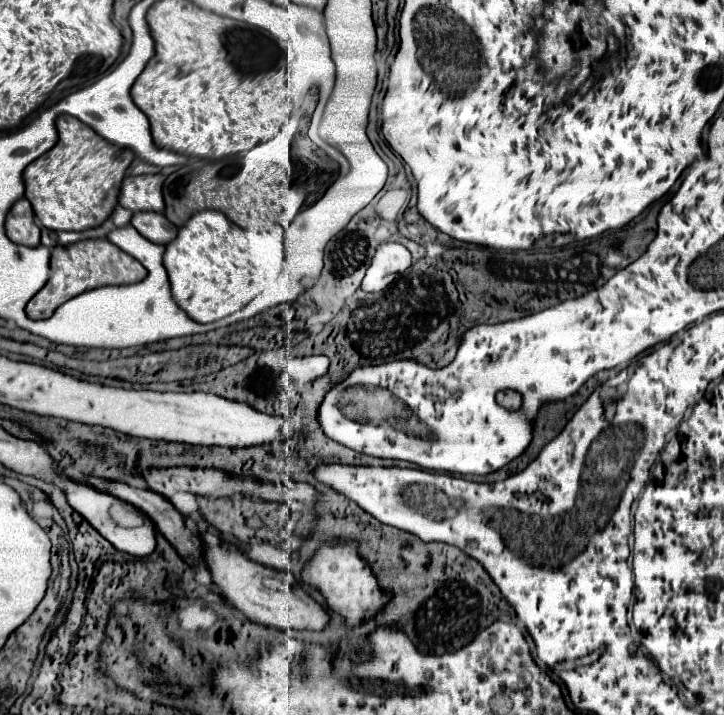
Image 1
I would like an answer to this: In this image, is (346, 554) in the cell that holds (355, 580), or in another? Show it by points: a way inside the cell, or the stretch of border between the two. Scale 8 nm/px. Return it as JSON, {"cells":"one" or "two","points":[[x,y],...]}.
{"cells":"one","points":[[343,570]]}

